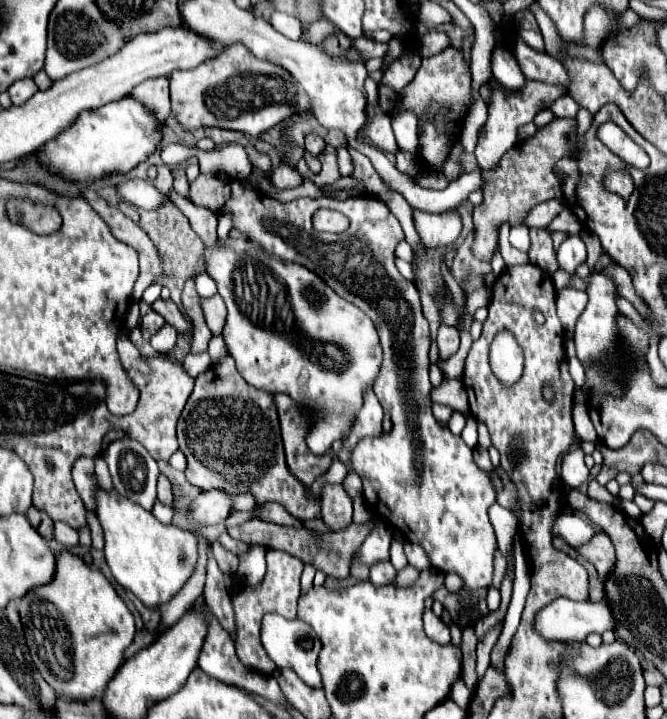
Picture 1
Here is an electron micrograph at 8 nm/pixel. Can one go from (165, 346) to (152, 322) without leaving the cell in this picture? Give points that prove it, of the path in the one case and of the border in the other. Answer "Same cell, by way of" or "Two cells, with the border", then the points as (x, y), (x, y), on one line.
Two cells, with the border (150, 342), (153, 335), (166, 324)

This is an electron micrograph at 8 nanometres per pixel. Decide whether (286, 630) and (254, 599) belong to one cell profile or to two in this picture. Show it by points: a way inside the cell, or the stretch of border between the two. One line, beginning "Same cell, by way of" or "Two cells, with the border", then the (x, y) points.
Two cells, with the border (262, 645), (260, 632), (265, 615), (276, 613), (288, 620), (297, 618)

